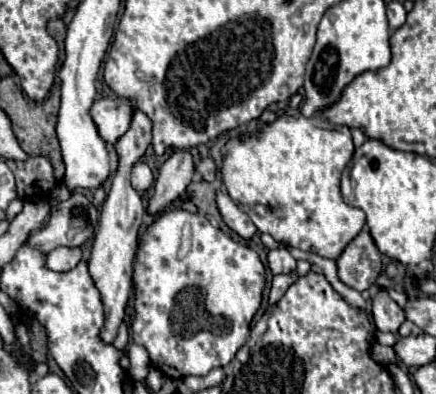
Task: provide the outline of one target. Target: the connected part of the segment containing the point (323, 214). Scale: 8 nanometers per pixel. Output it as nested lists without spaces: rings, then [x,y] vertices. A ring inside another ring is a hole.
[[[297,93],[276,121],[238,133],[224,143],[220,167],[222,183],[240,209],[248,213],[260,233],[268,233],[276,241],[290,243],[296,249],[312,251],[326,259],[336,259],[366,223],[364,211],[348,207],[340,197],[340,175],[354,153],[352,135],[346,125],[336,125],[322,117],[304,117],[299,109],[302,100],[303,96]]]

